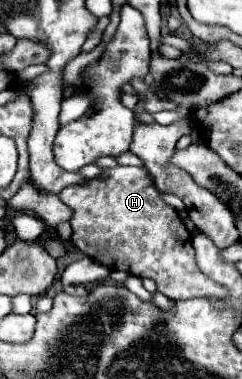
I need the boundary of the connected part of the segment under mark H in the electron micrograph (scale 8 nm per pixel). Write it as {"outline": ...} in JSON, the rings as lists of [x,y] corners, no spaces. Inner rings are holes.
{"outline":[[[119,165],[115,169],[105,169],[103,179],[65,187],[59,193],[59,199],[73,211],[73,243],[91,259],[107,265],[107,256],[113,258],[115,269],[153,279],[157,289],[173,301],[225,297],[225,289],[205,277],[195,265],[195,251],[187,227],[179,213],[161,199],[145,167]],[[109,248],[113,249],[107,252]]]}

